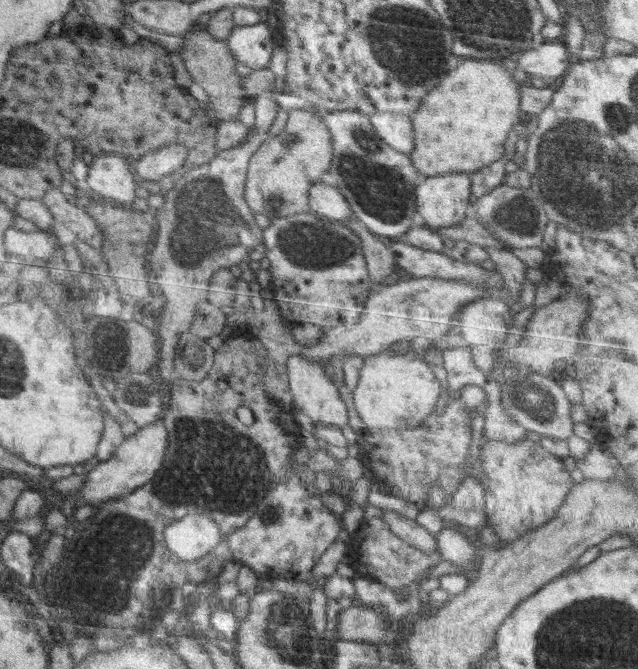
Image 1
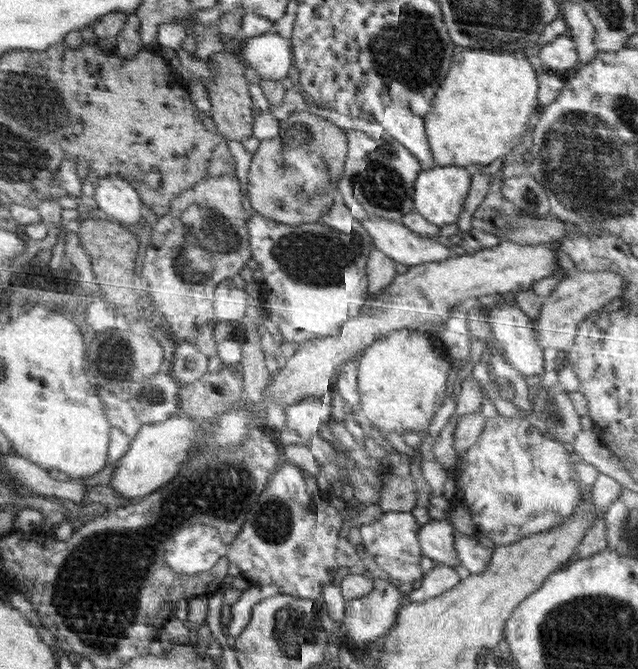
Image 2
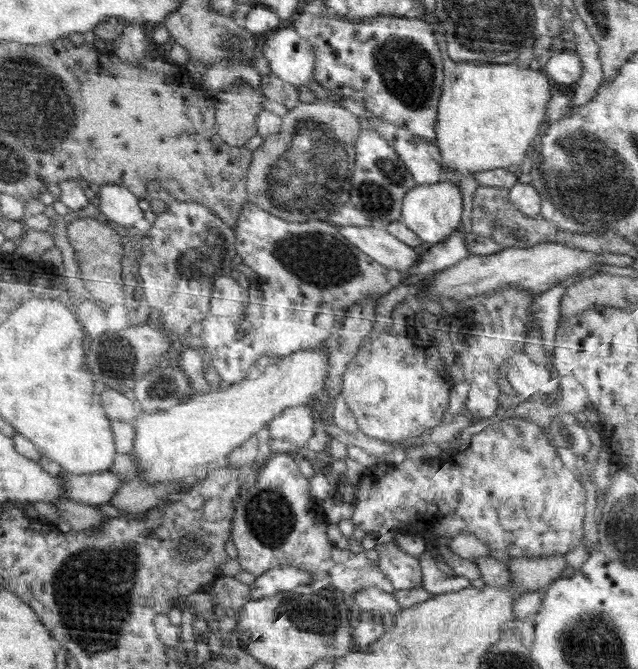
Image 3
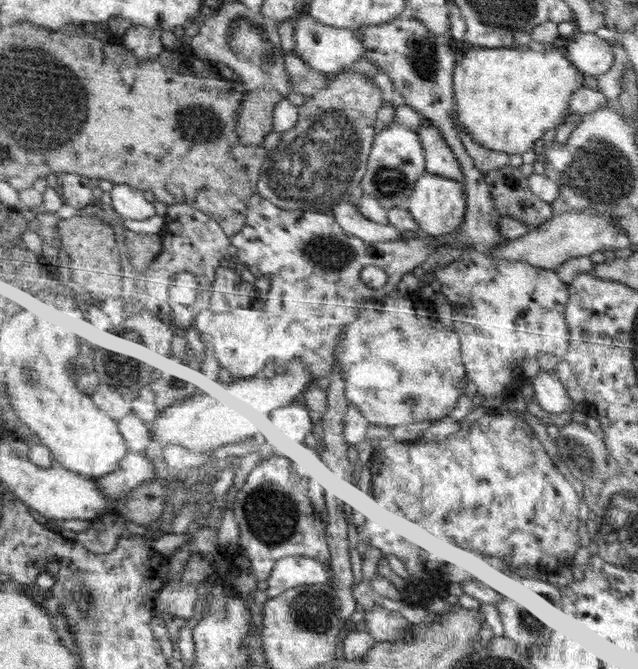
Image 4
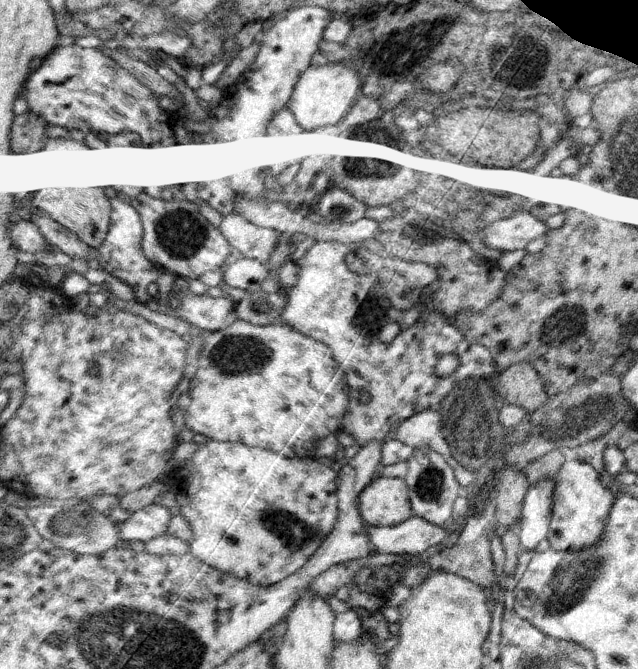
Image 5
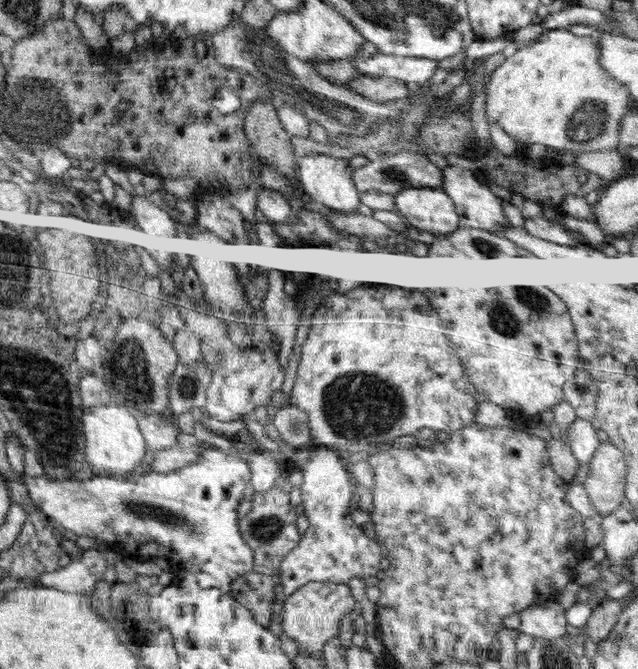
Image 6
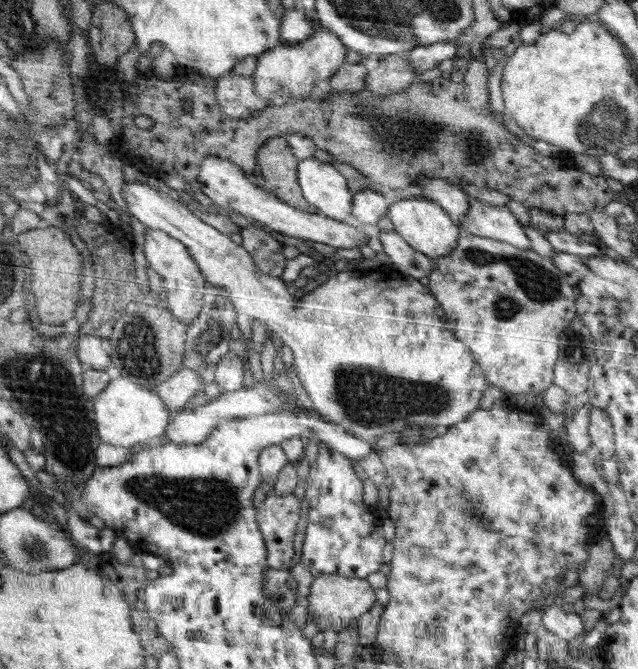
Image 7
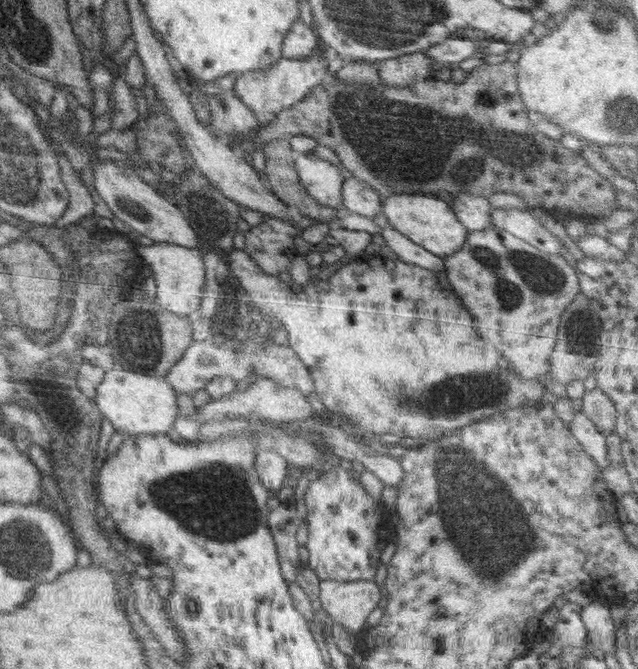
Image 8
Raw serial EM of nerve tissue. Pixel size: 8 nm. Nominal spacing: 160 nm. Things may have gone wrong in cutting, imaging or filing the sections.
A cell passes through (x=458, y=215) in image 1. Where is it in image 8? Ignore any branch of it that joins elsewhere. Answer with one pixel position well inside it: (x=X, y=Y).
(x=426, y=220)

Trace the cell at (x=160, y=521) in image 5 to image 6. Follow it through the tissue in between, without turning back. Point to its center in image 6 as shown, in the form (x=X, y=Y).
(x=582, y=438)

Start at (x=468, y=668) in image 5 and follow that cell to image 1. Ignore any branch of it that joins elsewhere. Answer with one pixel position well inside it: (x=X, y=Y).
(x=463, y=125)

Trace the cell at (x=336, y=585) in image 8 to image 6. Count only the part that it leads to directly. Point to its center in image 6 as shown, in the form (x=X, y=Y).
(x=313, y=615)

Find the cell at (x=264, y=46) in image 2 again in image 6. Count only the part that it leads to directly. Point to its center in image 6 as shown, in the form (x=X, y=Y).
(x=407, y=69)

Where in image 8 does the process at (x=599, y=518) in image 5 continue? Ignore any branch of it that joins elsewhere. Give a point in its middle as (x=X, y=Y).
(x=288, y=83)

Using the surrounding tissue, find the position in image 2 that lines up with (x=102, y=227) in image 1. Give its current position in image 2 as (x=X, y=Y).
(x=101, y=235)

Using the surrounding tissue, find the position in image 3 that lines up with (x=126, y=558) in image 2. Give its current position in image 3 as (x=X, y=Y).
(x=122, y=555)

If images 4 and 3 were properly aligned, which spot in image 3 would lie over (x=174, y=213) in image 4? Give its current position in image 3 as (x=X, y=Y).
(x=168, y=219)

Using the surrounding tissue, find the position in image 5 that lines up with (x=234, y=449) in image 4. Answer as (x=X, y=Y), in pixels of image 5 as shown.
(x=252, y=237)

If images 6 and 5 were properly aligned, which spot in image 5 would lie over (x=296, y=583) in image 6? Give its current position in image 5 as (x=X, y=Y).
(x=113, y=222)

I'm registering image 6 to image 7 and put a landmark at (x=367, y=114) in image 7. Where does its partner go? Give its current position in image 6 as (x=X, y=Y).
(x=369, y=111)

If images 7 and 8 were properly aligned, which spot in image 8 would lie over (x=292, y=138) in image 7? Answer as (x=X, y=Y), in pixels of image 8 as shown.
(x=289, y=138)

